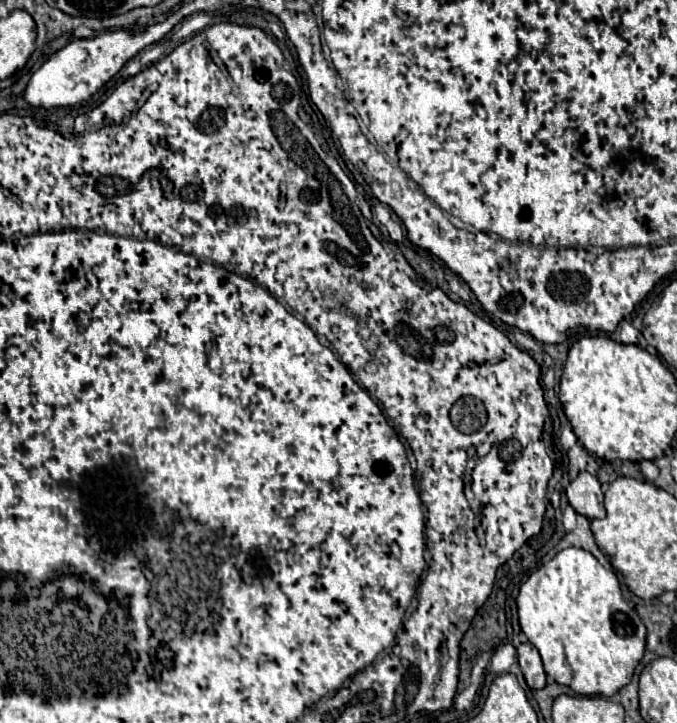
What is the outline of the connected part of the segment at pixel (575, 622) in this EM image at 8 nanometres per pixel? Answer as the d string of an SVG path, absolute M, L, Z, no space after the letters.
M561 550L553 560L533 572L519 590L517 610L523 634L537 646L545 672L555 682L569 686L581 696L611 696L631 682L645 652L645 626L637 610L625 602L615 572L601 566L587 550Z

